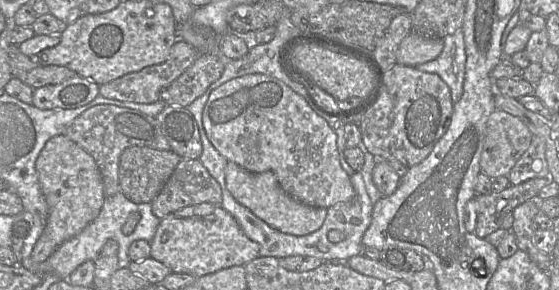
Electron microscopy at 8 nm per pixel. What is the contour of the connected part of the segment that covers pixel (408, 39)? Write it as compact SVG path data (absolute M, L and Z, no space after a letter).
M412 31L400 43L396 60L398 64L415 67L436 59L443 47L443 39L425 38Z

